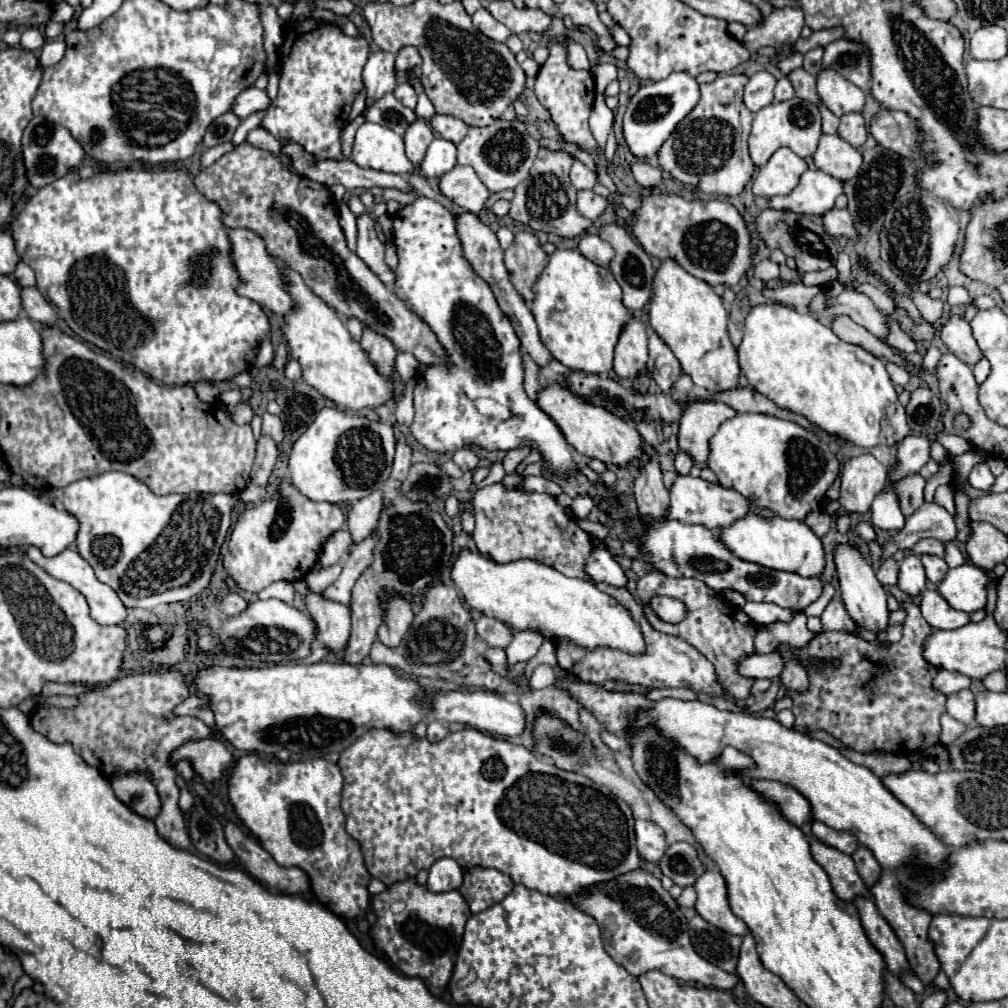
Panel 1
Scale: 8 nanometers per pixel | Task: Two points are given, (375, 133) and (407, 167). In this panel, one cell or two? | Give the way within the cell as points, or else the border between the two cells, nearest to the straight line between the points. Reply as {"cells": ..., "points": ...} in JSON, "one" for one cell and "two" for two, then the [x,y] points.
{"cells":"one","points":[[387,145],[398,161]]}

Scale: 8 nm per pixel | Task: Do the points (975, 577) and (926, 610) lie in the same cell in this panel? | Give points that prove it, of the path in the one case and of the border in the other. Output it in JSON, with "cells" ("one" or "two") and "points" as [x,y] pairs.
{"cells":"two","points":[[933,587],[934,591],[938,592],[938,595],[945,598],[946,603],[949,603],[951,608],[967,612],[970,615]]}

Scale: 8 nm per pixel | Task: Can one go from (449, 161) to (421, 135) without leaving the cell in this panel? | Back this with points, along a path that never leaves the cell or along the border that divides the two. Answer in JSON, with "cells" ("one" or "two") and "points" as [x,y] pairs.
{"cells":"two","points":[[416,169],[422,157],[425,157],[429,144],[431,144],[436,136]]}

